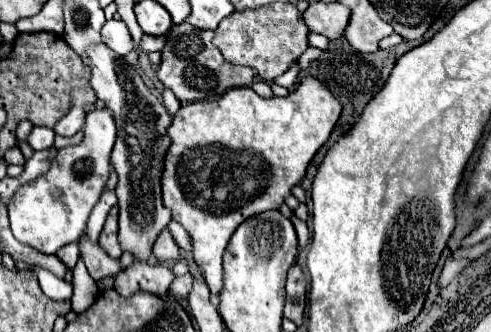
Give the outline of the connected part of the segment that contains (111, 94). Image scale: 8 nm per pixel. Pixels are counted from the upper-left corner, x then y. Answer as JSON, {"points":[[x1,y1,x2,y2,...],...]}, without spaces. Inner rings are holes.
{"points":[[97,44,87,52,89,68,93,72,91,88,95,90,97,98,103,100,105,108,113,112,113,120,117,124,117,142,111,152,111,166,119,174,115,188,119,198,119,242,123,250,133,252,135,258,145,262,151,254,157,234,167,228,171,220,171,212,161,200,161,176,165,154,171,146,167,128,173,118,165,104,145,86,139,72,125,64,121,56,113,54,113,50,105,48,105,44],[125,78,133,84,133,92,125,90]]}

